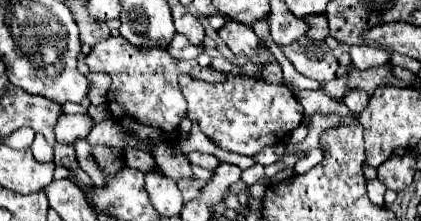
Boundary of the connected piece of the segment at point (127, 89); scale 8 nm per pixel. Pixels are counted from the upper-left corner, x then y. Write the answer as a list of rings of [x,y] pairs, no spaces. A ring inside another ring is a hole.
[[[111,36],[99,42],[85,58],[85,62],[89,64],[91,72],[107,72],[111,76],[113,84],[107,92],[107,106],[113,118],[143,142],[173,140],[171,134],[177,134],[179,122],[187,114],[187,100],[179,90],[179,74],[209,82],[221,82],[221,78],[225,78],[223,72],[217,72],[213,68],[201,68],[195,60],[177,62],[163,48],[151,48],[147,52],[141,52],[121,36]]]

